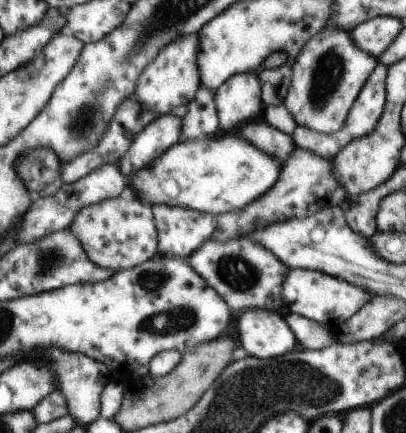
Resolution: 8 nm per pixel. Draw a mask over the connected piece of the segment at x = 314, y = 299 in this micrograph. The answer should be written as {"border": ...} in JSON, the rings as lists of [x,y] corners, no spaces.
{"border":[[[290,268],[281,286],[281,295],[291,314],[300,314],[307,319],[337,332],[344,323],[355,315],[372,297],[364,289],[349,282],[331,277],[317,270]]]}

